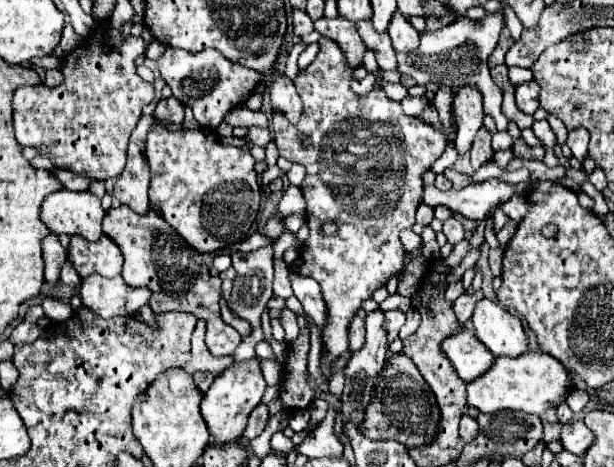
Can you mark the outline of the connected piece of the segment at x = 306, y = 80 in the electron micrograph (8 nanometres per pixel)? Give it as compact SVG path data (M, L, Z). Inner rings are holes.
M320 38L318 44L320 52L316 60L306 70L300 70L294 80L294 86L304 104L298 124L292 126L280 110L274 110L272 126L280 156L306 168L306 178L300 184L300 190L306 198L306 224L310 228L310 238L300 248L300 266L296 270L300 276L314 278L320 284L322 298L326 302L328 318L322 328L320 376L324 380L330 380L332 362L348 350L348 328L362 302L368 300L378 288L386 286L394 274L402 272L406 250L400 242L400 230L414 226L414 214L422 202L422 174L444 152L446 136L442 136L440 130L432 128L422 118L406 116L400 108L400 102L390 100L378 86L374 86L374 90L366 96L354 94L350 88L352 70L346 66L338 44L330 42L330 38ZM300 126L310 126L308 134L312 138L312 144L306 148L300 144ZM326 220L334 220L338 224L338 236L324 238L320 234L320 226ZM368 228L378 228L380 234L372 238L366 234Z

